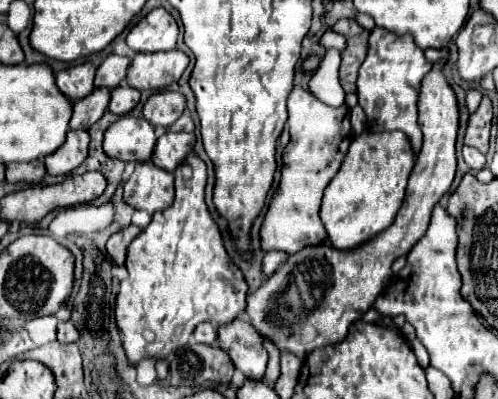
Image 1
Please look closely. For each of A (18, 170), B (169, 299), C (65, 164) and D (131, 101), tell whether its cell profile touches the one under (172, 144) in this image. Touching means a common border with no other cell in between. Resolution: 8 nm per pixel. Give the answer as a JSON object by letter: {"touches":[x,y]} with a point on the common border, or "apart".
{"A":"apart","B":{"touches":[183,160]},"C":"apart","D":"apart"}

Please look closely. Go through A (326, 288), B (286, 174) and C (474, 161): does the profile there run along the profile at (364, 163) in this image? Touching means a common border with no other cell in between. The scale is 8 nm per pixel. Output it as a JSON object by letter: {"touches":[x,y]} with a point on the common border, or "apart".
{"A":{"touches":[393,219]},"B":{"touches":[324,192]},"C":"apart"}

